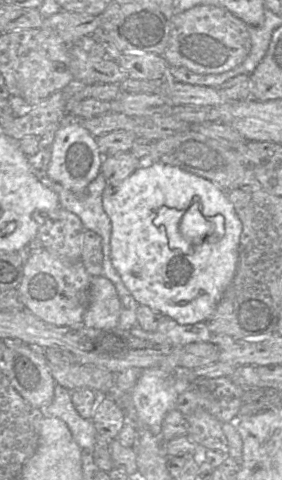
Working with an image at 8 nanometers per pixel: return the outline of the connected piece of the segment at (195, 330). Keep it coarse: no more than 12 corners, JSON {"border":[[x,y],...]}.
{"border":[[162,317],[154,332],[137,325],[140,339],[174,347],[208,342],[205,322],[181,325]]}

